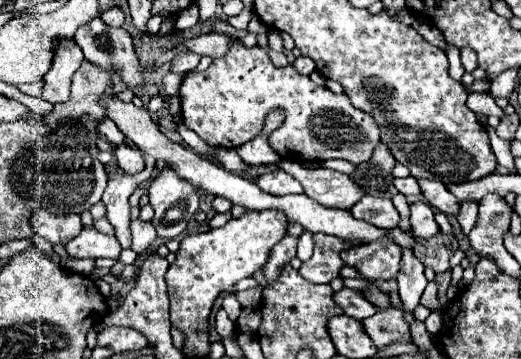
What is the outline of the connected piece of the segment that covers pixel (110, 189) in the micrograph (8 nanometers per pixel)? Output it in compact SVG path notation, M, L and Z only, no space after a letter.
M141 152L146 168L141 174L111 174L109 184L103 194L103 202L107 206L107 220L115 228L115 238L119 240L121 248L131 248L131 216L129 216L129 196L135 188L153 176L156 160Z

